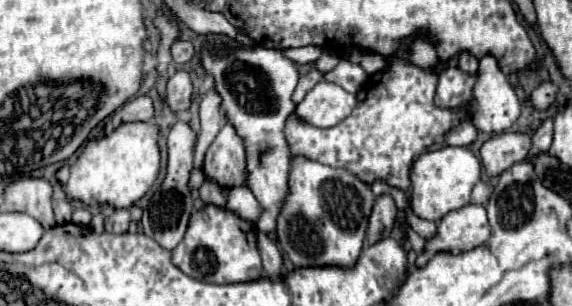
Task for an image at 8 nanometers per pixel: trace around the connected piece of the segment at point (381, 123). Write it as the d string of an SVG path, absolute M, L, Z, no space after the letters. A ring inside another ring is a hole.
M424 29L404 39L398 51L392 55L392 63L366 79L364 89L360 89L358 93L358 103L352 115L346 117L340 125L320 129L298 119L298 115L292 113L286 119L284 127L290 155L320 161L330 167L344 167L346 171L350 171L368 185L372 185L376 179L382 179L392 187L408 191L410 189L408 169L412 159L422 149L432 145L432 141L440 141L440 137L444 137L444 133L452 129L452 125L460 123L456 121L456 117L452 119L452 113L436 109L432 101L438 85L438 75L434 71L440 73L440 69L446 69L448 63L442 61L432 69L422 69L410 61L408 43L418 39L436 43L436 39Z

